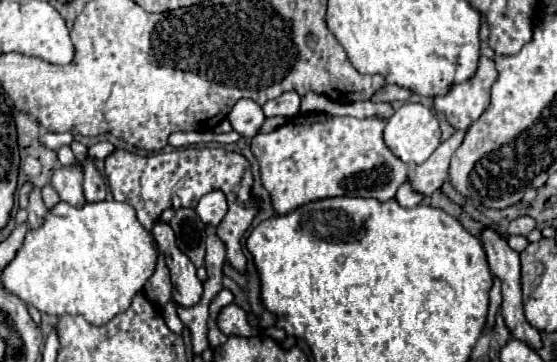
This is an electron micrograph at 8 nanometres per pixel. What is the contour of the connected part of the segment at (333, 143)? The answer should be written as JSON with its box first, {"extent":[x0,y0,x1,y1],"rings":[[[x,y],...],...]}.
{"extent":[252,112,408,214],"rings":[[[300,112],[276,130],[252,138],[252,154],[260,162],[260,180],[272,198],[276,214],[330,196],[362,196],[386,202],[396,196],[408,178],[408,166],[392,154],[382,140],[384,122],[380,118],[332,116],[320,112]]]}

